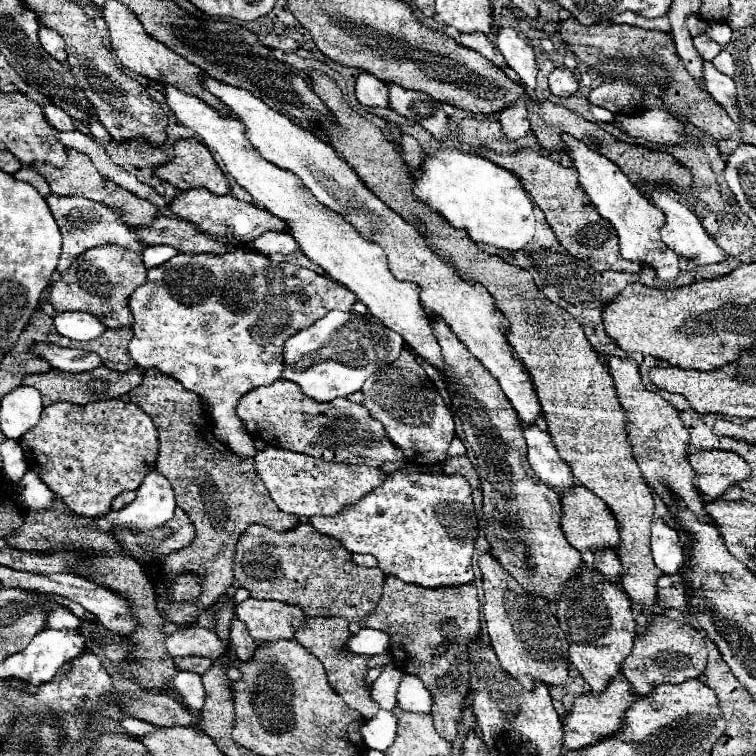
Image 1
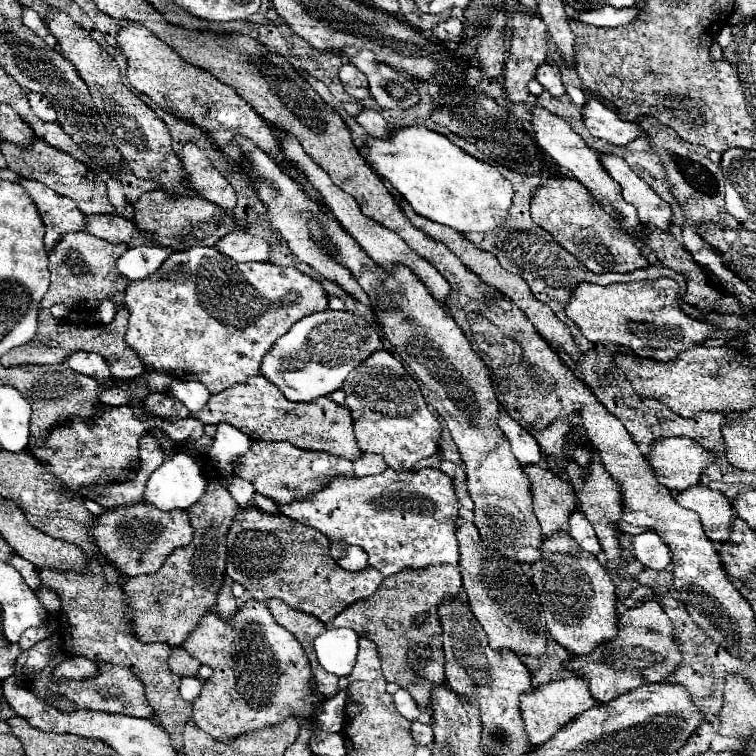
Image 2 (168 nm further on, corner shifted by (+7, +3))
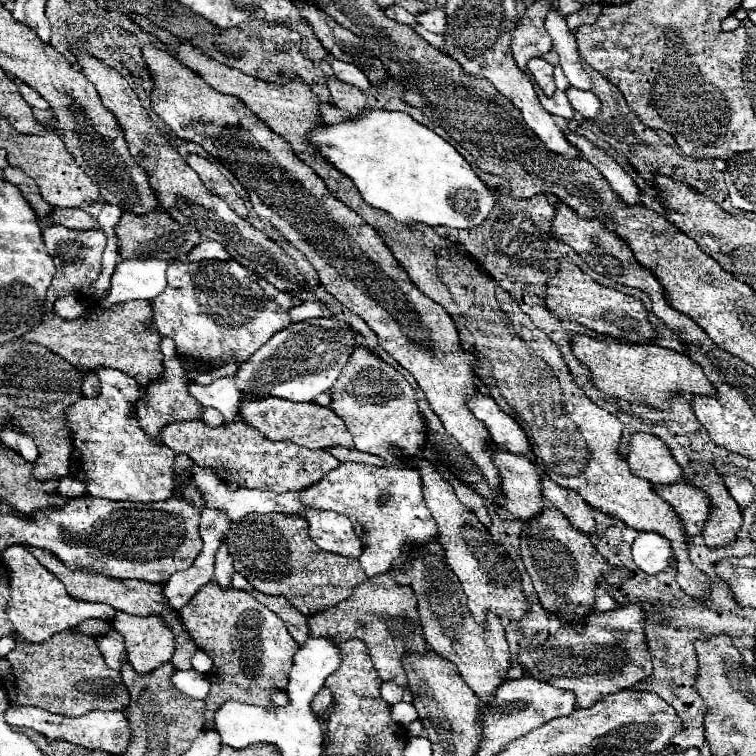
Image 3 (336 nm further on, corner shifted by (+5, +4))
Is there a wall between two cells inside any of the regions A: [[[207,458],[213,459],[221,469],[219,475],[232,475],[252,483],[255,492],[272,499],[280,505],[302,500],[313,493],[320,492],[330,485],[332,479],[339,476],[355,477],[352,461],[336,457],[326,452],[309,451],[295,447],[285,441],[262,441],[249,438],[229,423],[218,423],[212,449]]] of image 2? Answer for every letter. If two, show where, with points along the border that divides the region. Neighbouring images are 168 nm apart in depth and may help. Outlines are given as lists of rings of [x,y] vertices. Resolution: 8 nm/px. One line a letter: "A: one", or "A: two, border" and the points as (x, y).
A: two, border (252, 440), (247, 450), (233, 461), (233, 474)

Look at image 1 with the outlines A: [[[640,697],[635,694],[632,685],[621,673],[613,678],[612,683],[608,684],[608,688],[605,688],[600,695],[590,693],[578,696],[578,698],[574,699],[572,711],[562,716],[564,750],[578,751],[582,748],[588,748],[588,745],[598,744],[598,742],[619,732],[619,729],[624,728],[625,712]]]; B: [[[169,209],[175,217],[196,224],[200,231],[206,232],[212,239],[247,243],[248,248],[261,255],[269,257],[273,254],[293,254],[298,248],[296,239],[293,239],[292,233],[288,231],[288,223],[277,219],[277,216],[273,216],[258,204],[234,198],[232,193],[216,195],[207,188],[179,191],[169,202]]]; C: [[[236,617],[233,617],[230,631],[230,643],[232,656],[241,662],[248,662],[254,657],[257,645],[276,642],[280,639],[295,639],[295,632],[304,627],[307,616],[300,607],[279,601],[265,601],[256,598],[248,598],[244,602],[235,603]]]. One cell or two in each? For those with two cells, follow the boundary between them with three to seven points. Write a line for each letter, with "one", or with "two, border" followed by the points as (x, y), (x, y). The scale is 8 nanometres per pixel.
A: one
B: two, border (287, 230), (269, 229), (247, 243)
C: two, border (237, 616), (247, 631), (256, 645)

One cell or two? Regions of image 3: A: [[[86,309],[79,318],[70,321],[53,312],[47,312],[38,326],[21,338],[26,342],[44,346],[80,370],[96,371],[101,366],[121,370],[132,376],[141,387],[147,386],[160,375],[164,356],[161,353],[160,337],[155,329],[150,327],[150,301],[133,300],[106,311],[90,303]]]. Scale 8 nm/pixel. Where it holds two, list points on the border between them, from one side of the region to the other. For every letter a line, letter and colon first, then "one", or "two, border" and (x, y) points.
A: one

